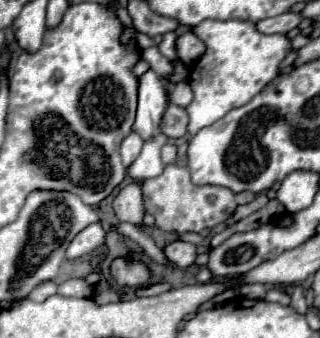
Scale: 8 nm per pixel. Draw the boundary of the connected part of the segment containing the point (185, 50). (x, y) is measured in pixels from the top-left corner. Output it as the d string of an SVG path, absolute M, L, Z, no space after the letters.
M187 32L177 38L177 56L185 64L193 66L203 54L205 54L205 44L193 32Z

